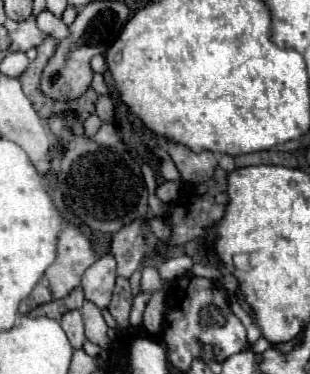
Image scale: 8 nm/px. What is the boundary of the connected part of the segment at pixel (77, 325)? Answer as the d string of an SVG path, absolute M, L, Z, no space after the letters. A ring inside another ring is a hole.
M74 310L74 312L66 312L66 316L62 316L62 330L66 332L70 344L74 350L80 350L86 336L84 336L84 322L82 322L82 314L80 310Z

